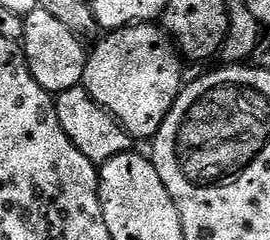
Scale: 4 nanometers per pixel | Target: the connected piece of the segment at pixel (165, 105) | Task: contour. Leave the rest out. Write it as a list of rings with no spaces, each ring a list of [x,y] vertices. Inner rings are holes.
[[[152,23],[129,25],[127,29],[118,29],[104,35],[104,38],[102,37],[95,42],[97,45],[93,49],[91,46],[90,52],[87,54],[84,63],[83,88],[87,89],[92,100],[97,101],[109,115],[120,122],[120,126],[128,132],[129,137],[133,139],[155,137],[162,127],[170,107],[174,107],[176,96],[182,88],[181,58],[174,48],[173,42],[166,36],[163,28]]]

